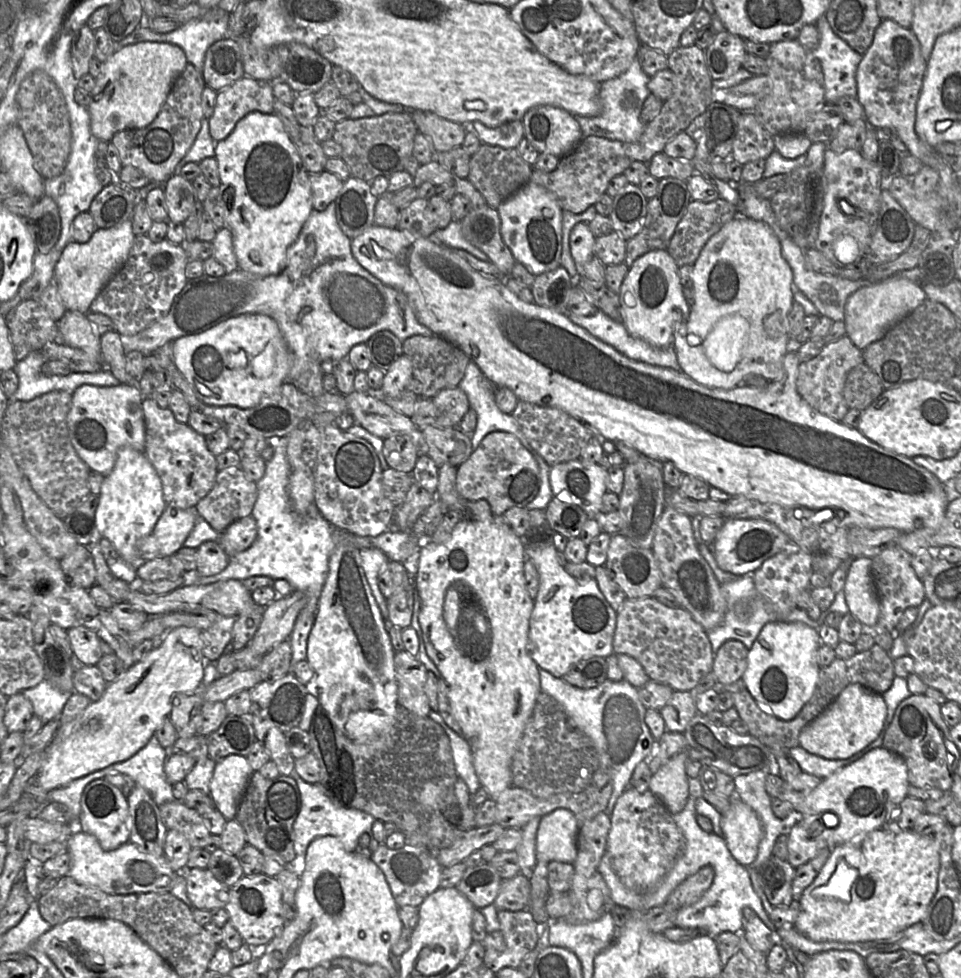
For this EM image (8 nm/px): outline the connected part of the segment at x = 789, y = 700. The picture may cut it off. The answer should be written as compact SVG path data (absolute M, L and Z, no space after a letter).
M801 622L767 623L748 652L747 668L742 676L749 692L763 710L769 710L775 717L792 720L812 697L820 674L818 648L820 637L818 631Z

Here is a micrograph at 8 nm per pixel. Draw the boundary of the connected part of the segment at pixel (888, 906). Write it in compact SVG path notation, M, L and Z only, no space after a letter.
M881 828L866 833L856 841L853 841L853 843L837 845L832 848L832 853L820 873L804 890L799 901L794 903L799 907L799 915L794 923L794 927L801 934L816 942L838 941L856 943L890 938L911 925L921 923L937 890L939 866L938 845L933 835L920 835L912 830L894 832Z

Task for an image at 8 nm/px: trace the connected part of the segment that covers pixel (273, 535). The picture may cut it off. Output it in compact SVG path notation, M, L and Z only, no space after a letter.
M271 437L269 444L275 451L271 460L266 462L265 474L257 482L257 501L252 512L258 527L257 538L246 550L230 557L227 567L216 575L201 576L196 570L186 571L181 586L195 584L212 584L219 581L244 581L251 576L264 575L273 580L286 579L295 590L303 591L307 596L306 605L299 612L293 631L289 636L292 649L291 671L294 666L307 657L308 638L313 627L319 598L329 572L331 554L339 540L351 544L359 549L380 549L389 560L398 562L414 562L421 545L421 541L410 531L388 530L378 536L360 537L345 531L335 529L319 512L312 507L307 514L293 511L288 496L289 464L287 460L288 438Z

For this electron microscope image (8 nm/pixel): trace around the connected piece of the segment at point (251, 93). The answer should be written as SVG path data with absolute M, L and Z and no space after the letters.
M244 75L217 92L214 112L208 119L211 137L215 142L225 139L236 124L251 112L272 114L274 101L271 82Z

